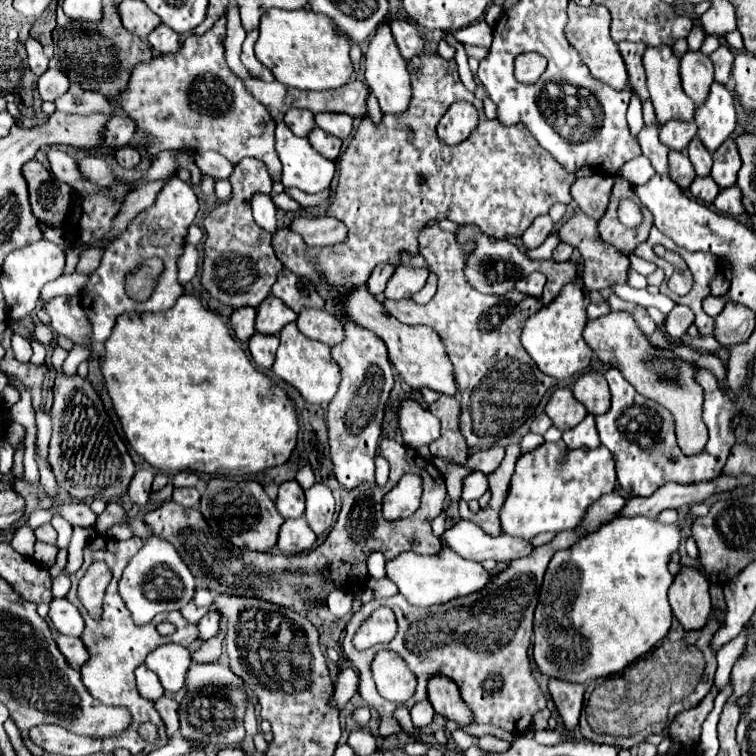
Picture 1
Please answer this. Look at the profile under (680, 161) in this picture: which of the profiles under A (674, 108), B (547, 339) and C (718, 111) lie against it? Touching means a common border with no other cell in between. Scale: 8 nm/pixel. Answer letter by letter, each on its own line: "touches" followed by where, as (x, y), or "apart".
A: apart
B: apart
C: apart

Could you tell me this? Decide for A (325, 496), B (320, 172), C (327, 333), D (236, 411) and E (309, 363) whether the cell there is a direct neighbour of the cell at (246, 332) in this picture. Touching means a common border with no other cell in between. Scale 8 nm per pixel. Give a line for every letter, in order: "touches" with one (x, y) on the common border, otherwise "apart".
A: apart
B: apart
C: apart
D: touches (232, 333)
E: apart

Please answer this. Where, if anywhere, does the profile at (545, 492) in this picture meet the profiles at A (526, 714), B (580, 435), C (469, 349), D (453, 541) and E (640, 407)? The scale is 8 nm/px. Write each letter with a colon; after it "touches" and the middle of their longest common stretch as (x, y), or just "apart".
A: touches (562, 530)
B: touches (578, 448)
C: apart
D: touches (516, 537)
E: touches (614, 463)

